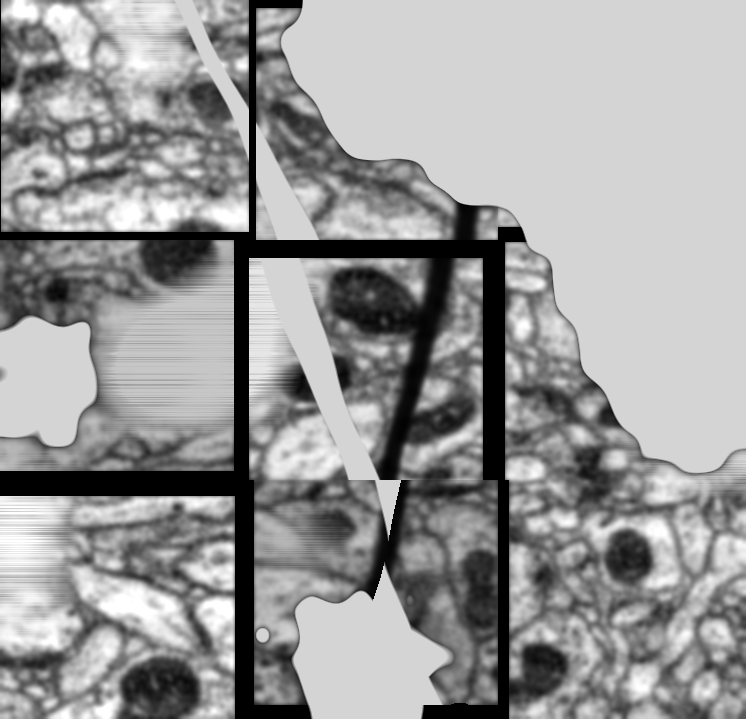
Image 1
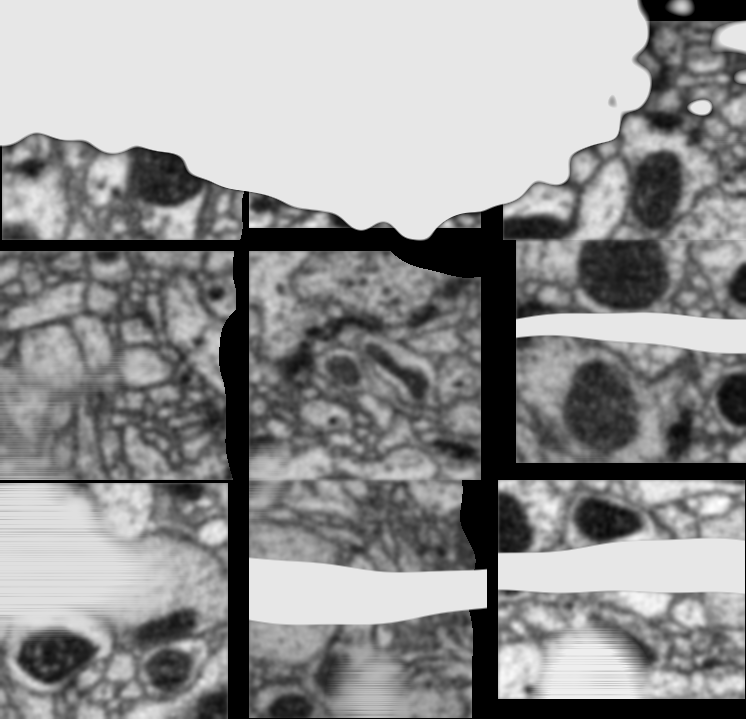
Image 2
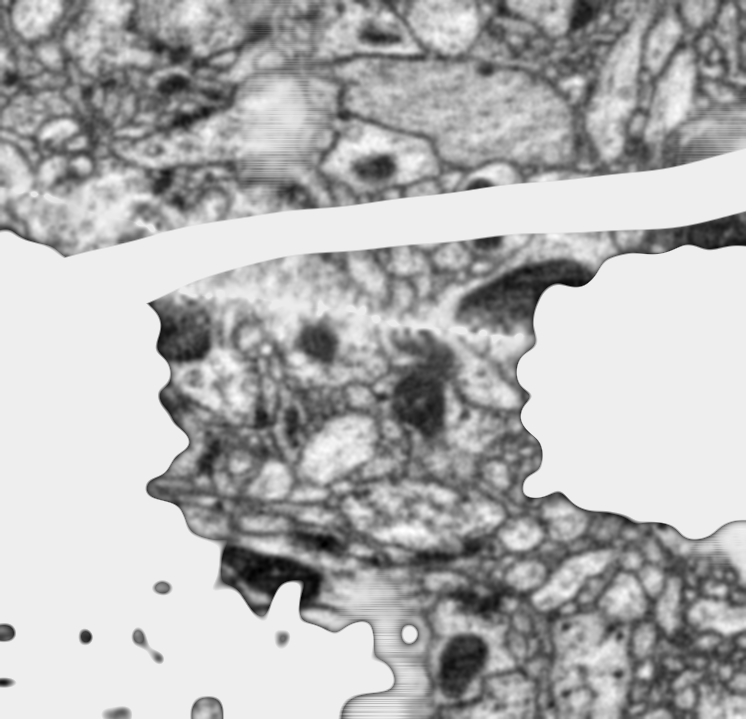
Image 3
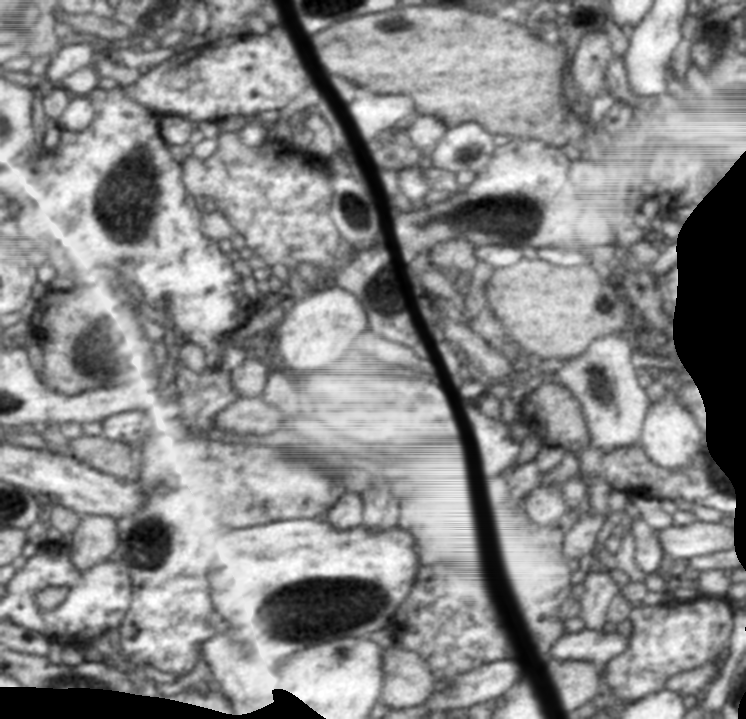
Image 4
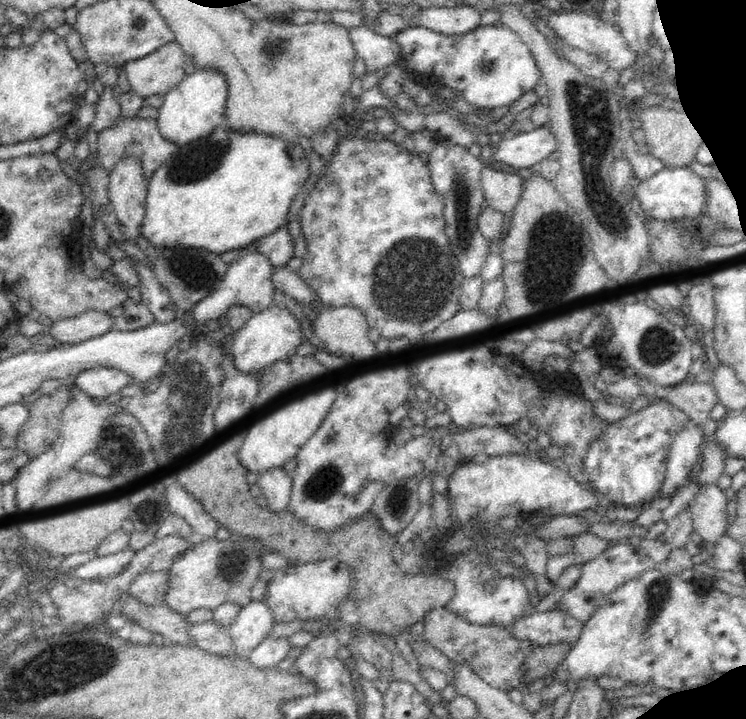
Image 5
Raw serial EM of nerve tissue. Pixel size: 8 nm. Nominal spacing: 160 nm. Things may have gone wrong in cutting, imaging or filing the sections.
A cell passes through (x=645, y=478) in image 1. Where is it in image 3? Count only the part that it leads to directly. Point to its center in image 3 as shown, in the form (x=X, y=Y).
(x=563, y=584)

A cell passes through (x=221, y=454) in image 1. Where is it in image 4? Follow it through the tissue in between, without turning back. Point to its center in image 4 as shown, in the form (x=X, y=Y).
(x=251, y=378)

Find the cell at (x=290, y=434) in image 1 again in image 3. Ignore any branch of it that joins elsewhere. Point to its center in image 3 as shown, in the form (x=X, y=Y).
(x=349, y=440)

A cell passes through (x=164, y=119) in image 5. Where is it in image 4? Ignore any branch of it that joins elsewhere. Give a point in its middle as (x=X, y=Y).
(x=325, y=690)

